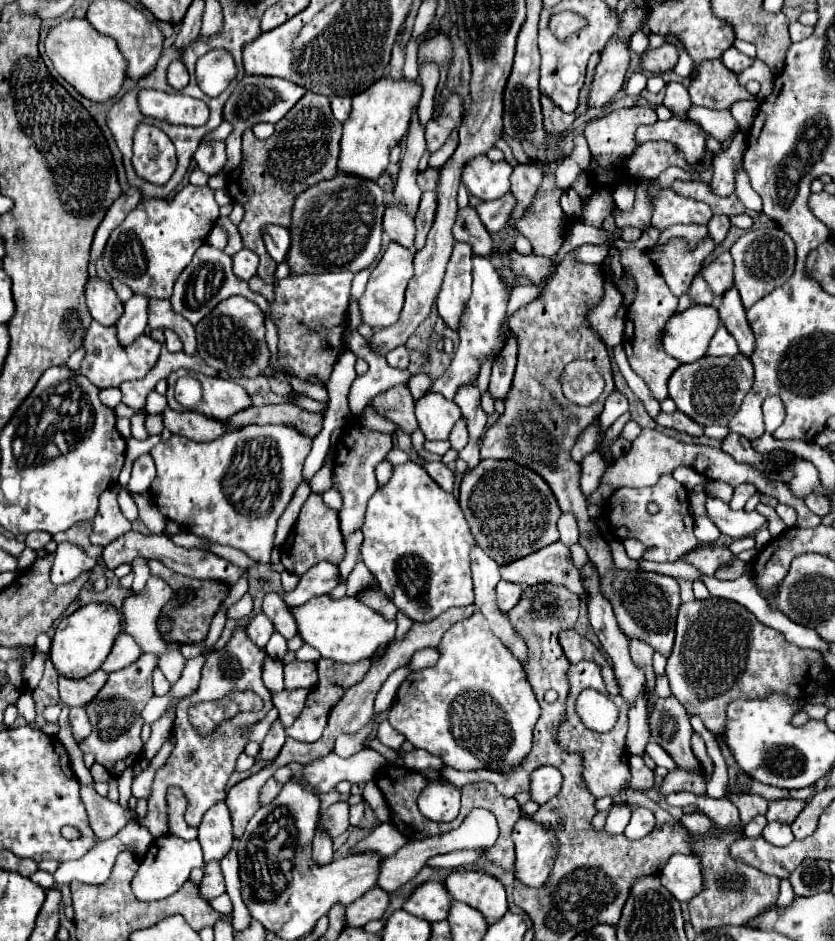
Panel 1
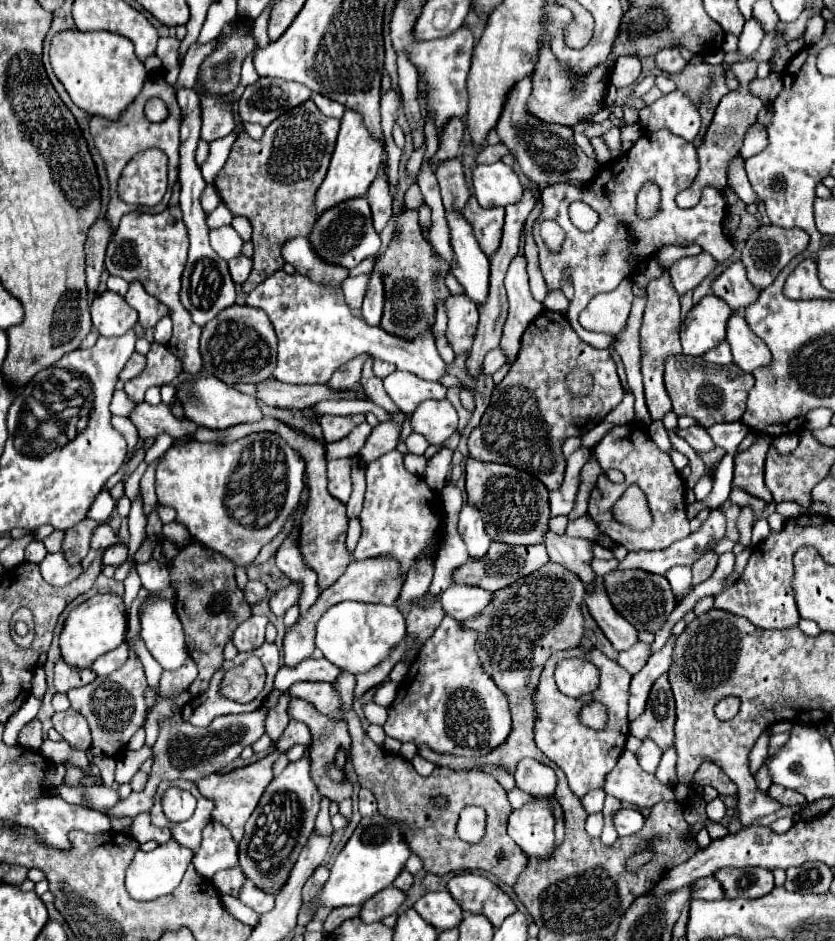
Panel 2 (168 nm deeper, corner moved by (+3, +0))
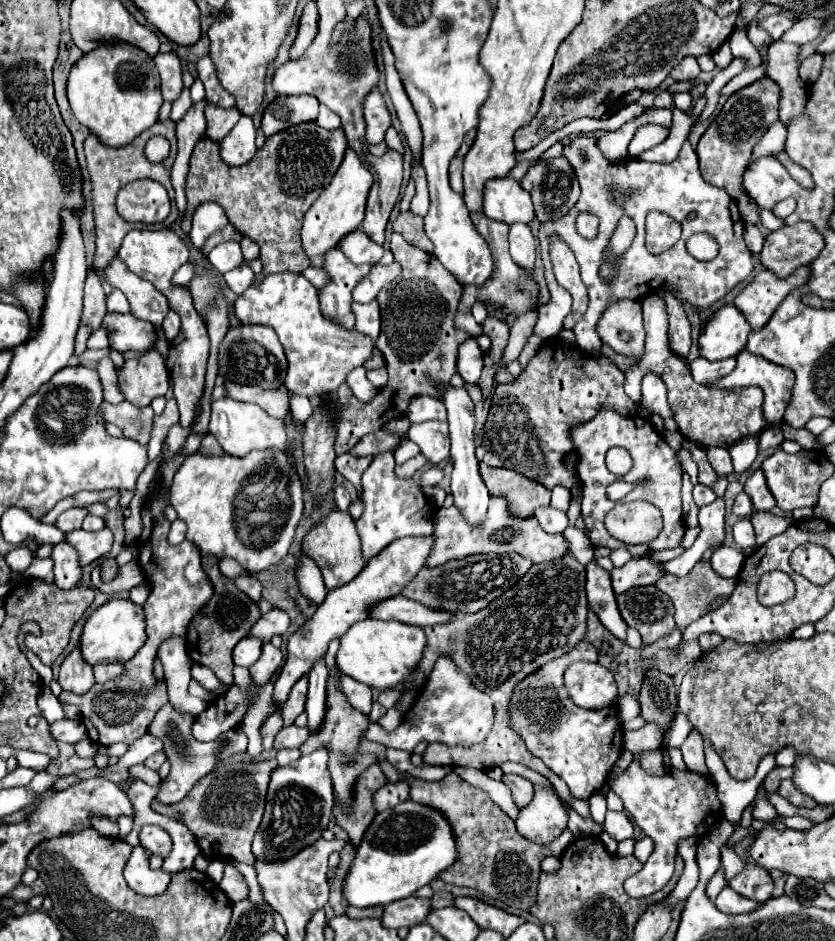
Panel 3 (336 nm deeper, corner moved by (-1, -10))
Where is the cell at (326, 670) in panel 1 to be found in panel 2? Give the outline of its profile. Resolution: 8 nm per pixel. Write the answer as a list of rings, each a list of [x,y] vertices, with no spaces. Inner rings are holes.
[[[290,721],[288,727],[284,729],[284,733],[280,735],[280,741],[276,743],[276,749],[278,751],[288,751],[296,743],[302,743],[306,747],[310,741],[312,741],[312,735],[310,735],[308,725],[300,723],[300,721]]]

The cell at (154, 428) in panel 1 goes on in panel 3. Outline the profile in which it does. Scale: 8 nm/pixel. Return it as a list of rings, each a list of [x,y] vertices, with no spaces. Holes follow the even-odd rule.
[[[74,507],[74,509],[68,509],[68,511],[64,511],[64,513],[58,517],[56,527],[58,527],[60,531],[64,531],[64,533],[70,533],[70,531],[82,527],[82,521],[84,521],[86,515],[90,515],[88,507]]]

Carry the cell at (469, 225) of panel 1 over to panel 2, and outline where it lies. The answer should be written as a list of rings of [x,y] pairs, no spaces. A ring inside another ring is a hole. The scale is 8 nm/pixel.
[[[448,159],[440,163],[436,171],[436,179],[440,183],[442,201],[446,209],[464,209],[470,199],[470,189],[466,185],[466,177],[462,171],[462,163],[458,159]]]

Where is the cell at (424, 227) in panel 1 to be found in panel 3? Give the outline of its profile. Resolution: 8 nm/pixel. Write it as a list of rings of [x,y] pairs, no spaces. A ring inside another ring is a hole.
[[[392,233],[390,241],[390,251],[394,253],[394,261],[400,263],[402,273],[390,283],[390,287],[382,287],[382,291],[378,293],[382,333],[376,341],[376,347],[382,351],[386,361],[388,383],[376,393],[370,403],[358,401],[346,383],[340,387],[340,391],[336,391],[342,405],[346,405],[342,407],[342,425],[338,425],[334,443],[336,455],[348,453],[366,433],[378,431],[390,419],[402,417],[412,397],[440,397],[440,393],[434,389],[434,381],[450,381],[456,369],[458,343],[470,337],[468,333],[456,331],[452,327],[452,313],[462,295],[462,287],[460,283],[456,283],[454,275],[448,273],[434,255],[428,255],[426,251],[410,245],[400,233]]]

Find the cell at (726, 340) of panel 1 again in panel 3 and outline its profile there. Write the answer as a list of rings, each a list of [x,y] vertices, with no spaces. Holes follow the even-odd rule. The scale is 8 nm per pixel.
[[[698,357],[690,363],[692,377],[700,385],[710,385],[710,383],[726,377],[728,373],[732,373],[734,367],[736,367],[736,357],[728,357],[728,359],[720,359],[720,361],[706,361],[704,357]]]

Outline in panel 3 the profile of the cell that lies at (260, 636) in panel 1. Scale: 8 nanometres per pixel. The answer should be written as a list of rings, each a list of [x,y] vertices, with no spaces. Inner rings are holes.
[[[244,637],[238,641],[238,645],[234,647],[234,665],[242,665],[242,667],[250,667],[258,661],[260,653],[262,653],[262,639],[256,637]]]

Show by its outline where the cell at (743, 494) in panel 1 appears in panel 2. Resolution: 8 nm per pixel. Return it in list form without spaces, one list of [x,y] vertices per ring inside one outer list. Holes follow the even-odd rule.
[[[758,435],[756,443],[750,449],[736,453],[734,479],[732,479],[732,487],[740,487],[742,491],[746,491],[758,499],[764,499],[768,503],[772,501],[772,493],[764,485],[764,457],[766,457],[766,451],[768,451],[772,439],[774,437]]]

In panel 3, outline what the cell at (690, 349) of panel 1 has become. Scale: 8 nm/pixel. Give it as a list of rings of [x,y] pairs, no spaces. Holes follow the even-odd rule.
[[[724,305],[704,325],[698,345],[700,357],[718,361],[738,355],[746,347],[750,325],[734,305]]]

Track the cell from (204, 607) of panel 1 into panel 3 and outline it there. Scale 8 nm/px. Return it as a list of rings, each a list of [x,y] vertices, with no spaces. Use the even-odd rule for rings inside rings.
[[[204,555],[202,557],[202,569],[210,577],[214,585],[214,595],[208,605],[204,605],[190,621],[188,631],[186,631],[186,651],[188,657],[194,663],[200,663],[208,669],[214,671],[214,675],[220,679],[222,685],[232,685],[232,649],[236,643],[248,635],[248,631],[254,627],[254,623],[260,619],[260,609],[248,595],[244,595],[232,579],[224,577],[218,569],[218,559],[214,555]]]

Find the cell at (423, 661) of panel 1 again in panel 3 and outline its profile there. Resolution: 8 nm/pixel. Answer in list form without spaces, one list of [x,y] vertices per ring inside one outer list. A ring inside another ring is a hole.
[[[394,687],[394,689],[384,689],[384,691],[380,693],[380,697],[378,697],[378,703],[382,703],[386,709],[390,709],[392,705],[396,705],[398,697],[400,697],[400,691],[398,691],[396,687]]]

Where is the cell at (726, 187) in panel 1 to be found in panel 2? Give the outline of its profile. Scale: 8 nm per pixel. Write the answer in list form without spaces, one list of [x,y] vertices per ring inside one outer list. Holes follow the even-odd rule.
[[[736,157],[736,159],[732,161],[732,165],[730,165],[730,169],[728,169],[728,175],[730,175],[728,185],[734,187],[736,195],[738,195],[746,205],[750,205],[750,203],[760,203],[760,197],[756,197],[754,189],[750,187],[750,181],[748,181],[748,177],[746,177],[742,157]]]

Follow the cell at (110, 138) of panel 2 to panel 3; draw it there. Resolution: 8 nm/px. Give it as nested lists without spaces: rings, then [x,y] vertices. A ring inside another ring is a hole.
[[[166,119],[166,121],[156,121],[150,129],[146,129],[144,133],[140,133],[132,143],[124,145],[124,147],[108,147],[104,145],[96,135],[88,135],[86,141],[84,141],[84,151],[86,151],[86,163],[88,163],[88,171],[90,171],[90,177],[92,177],[92,183],[94,183],[94,189],[92,189],[92,197],[94,197],[94,215],[96,215],[96,255],[94,255],[94,267],[96,271],[102,275],[104,269],[110,265],[110,261],[118,255],[118,249],[122,245],[122,239],[128,231],[134,229],[134,223],[128,223],[124,221],[118,211],[116,211],[116,193],[128,183],[128,181],[134,181],[134,179],[144,179],[144,177],[150,177],[150,179],[158,179],[166,191],[170,193],[170,201],[172,201],[172,211],[168,215],[168,219],[162,221],[164,227],[170,227],[176,219],[178,219],[178,207],[176,207],[176,201],[174,201],[174,187],[170,183],[170,169],[172,169],[172,163],[176,159],[176,123],[172,119]],[[154,135],[162,135],[170,141],[170,155],[166,161],[162,163],[150,163],[144,155],[144,147],[148,143],[150,137]]]

